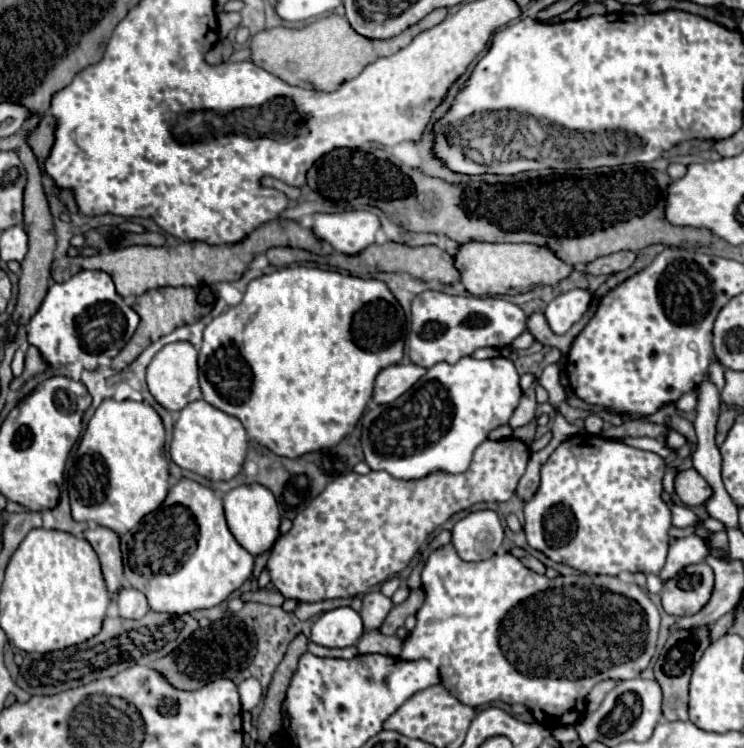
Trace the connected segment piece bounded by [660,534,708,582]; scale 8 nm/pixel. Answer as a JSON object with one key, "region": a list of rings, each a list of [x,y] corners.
{"region":[[[690,534],[686,538],[674,540],[670,544],[668,558],[666,558],[666,564],[660,572],[660,578],[666,582],[672,576],[676,576],[684,566],[704,562],[706,556],[708,556],[708,544],[706,544],[704,538],[700,538],[696,534]]]}

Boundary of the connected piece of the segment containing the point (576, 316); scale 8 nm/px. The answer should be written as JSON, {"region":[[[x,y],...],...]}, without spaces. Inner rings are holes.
{"region":[[[570,290],[566,294],[560,294],[554,298],[548,308],[544,310],[546,322],[552,328],[554,334],[566,334],[574,322],[582,318],[582,314],[588,310],[588,302],[592,300],[592,294],[588,290]]]}

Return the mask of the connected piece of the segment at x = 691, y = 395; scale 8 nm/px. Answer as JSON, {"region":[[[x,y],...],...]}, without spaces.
{"region":[[[696,390],[684,394],[678,402],[676,402],[676,408],[682,410],[682,412],[692,412],[696,408]]]}

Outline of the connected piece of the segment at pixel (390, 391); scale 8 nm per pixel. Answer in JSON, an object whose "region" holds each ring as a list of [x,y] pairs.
{"region":[[[394,364],[384,368],[374,382],[374,402],[376,404],[390,404],[398,396],[402,396],[420,376],[424,376],[426,368],[416,364]]]}

